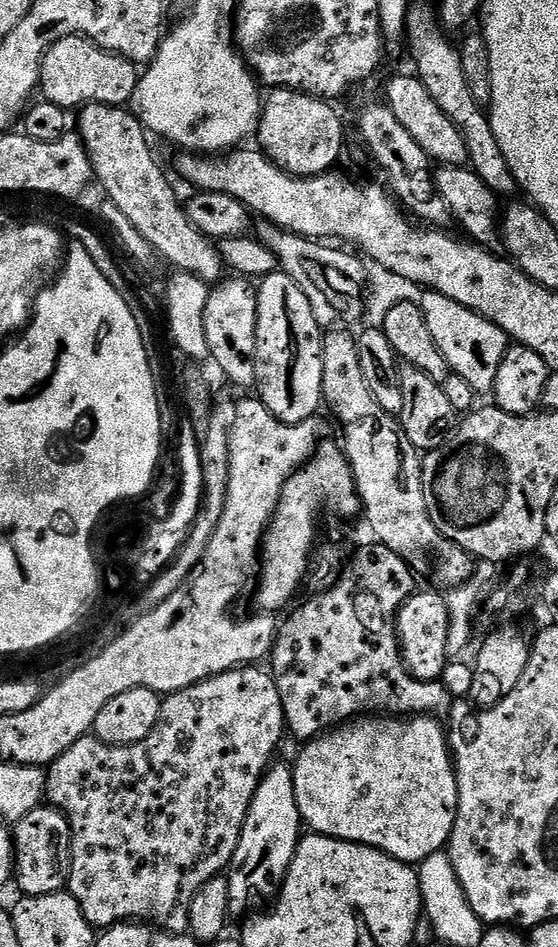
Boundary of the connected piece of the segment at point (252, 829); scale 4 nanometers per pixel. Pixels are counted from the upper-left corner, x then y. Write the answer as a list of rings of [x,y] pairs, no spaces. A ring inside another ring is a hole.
[[[273,763],[260,779],[260,785],[250,802],[250,810],[246,814],[246,822],[240,831],[240,841],[232,855],[230,871],[226,876],[229,913],[247,913],[247,908],[255,900],[260,900],[263,896],[272,898],[279,893],[296,847],[302,839],[300,828],[302,829],[302,821],[294,794],[292,769],[287,763]]]

